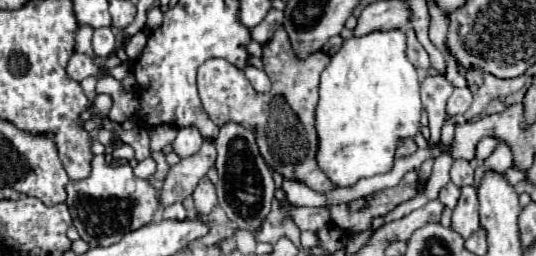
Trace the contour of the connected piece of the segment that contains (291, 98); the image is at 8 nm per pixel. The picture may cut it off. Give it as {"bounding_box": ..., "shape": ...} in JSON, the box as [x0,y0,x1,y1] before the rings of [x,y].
{"bounding_box":[198,28,338,194],"shape":[[[280,28],[274,38],[264,46],[264,70],[272,80],[272,90],[268,94],[254,92],[248,80],[240,80],[240,74],[232,74],[232,64],[226,70],[220,66],[220,58],[206,60],[198,68],[198,92],[204,110],[216,126],[236,122],[250,128],[256,136],[260,154],[272,172],[278,172],[286,180],[298,180],[312,188],[314,192],[326,194],[338,186],[318,168],[318,134],[314,128],[314,110],[318,104],[318,78],[326,64],[328,54],[310,54],[308,58],[298,58],[286,32]]]}

